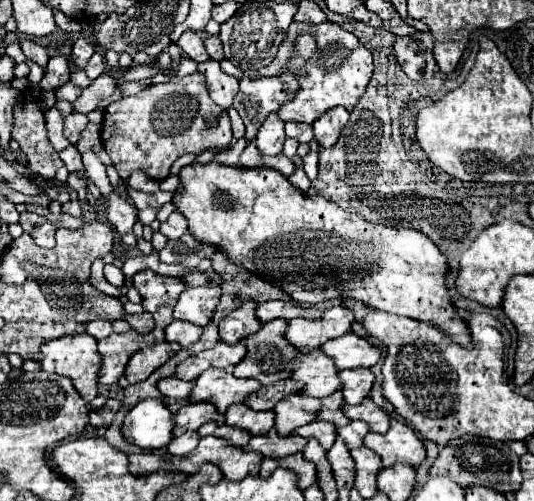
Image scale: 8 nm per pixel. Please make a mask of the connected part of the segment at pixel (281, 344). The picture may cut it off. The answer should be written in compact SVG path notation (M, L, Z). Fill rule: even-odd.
M283 318L267 322L267 324L263 324L263 328L259 332L255 332L247 340L243 340L247 346L247 356L235 366L233 374L239 378L255 378L263 386L275 384L283 378L291 378L291 362L299 356L299 350L285 340L287 322L289 320L283 320Z

